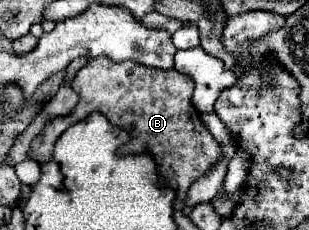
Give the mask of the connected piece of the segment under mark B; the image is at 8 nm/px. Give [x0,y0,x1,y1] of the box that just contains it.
[29,56,221,194]

